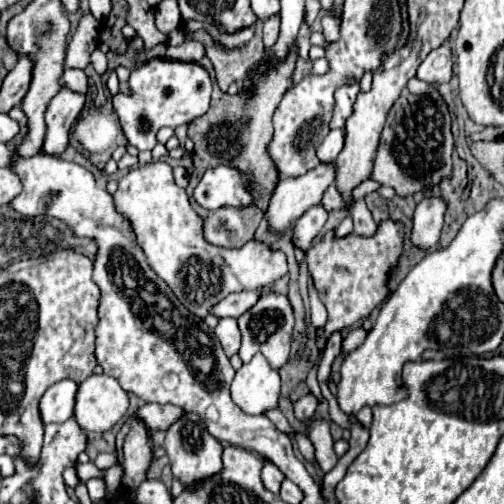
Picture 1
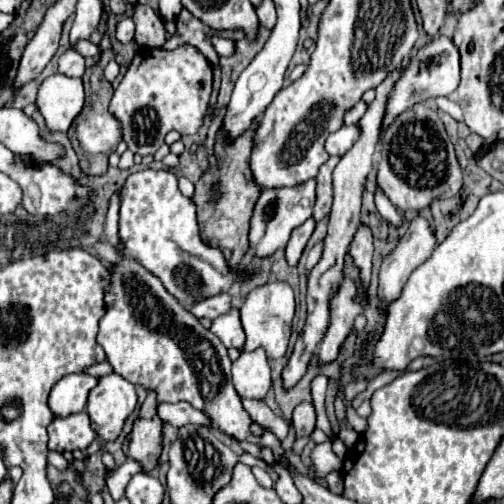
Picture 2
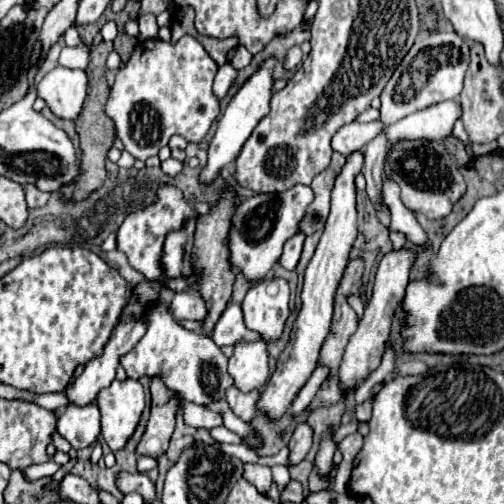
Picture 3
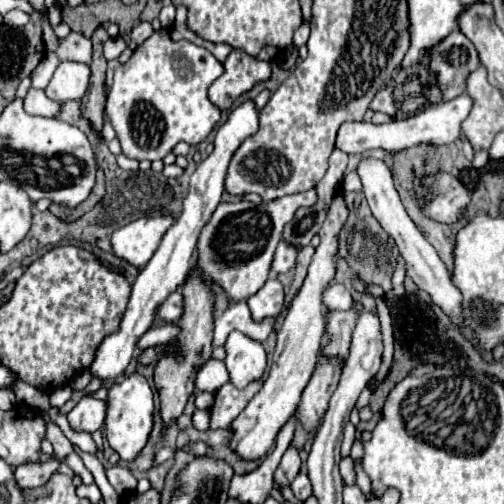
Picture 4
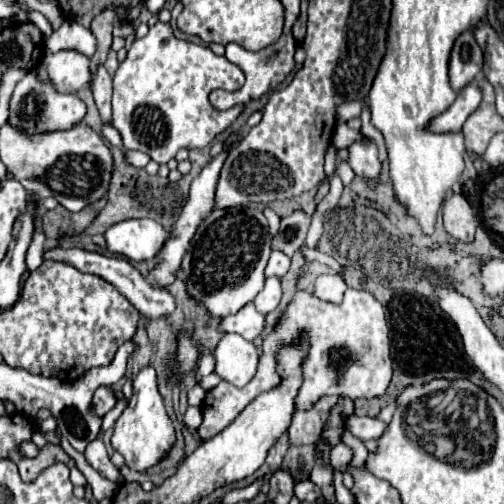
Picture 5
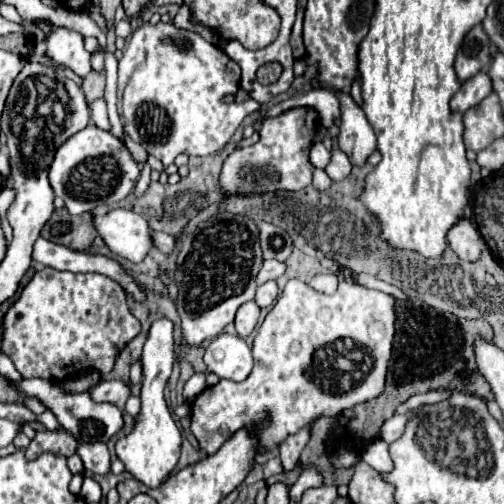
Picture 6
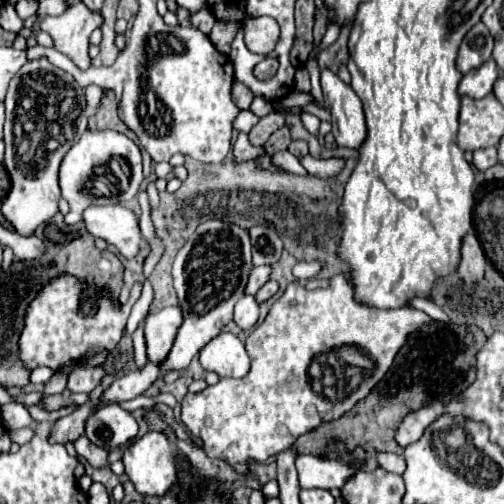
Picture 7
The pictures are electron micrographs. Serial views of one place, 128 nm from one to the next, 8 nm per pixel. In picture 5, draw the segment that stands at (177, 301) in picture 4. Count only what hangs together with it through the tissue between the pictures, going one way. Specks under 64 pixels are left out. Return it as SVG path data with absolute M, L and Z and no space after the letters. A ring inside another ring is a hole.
M56 246L56 248L48 248L44 250L44 258L46 260L56 260L56 262L64 262L64 264L72 264L76 270L80 272L86 272L86 274L96 274L104 280L108 280L112 286L118 288L118 292L122 296L126 296L132 306L146 318L160 318L160 316L168 316L172 310L174 310L174 296L164 290L164 288L158 288L158 286L152 286L128 260L122 260L122 258L114 258L114 256L104 256L104 254L98 254L98 252L88 252L88 250L82 250L82 248L62 248L62 246Z

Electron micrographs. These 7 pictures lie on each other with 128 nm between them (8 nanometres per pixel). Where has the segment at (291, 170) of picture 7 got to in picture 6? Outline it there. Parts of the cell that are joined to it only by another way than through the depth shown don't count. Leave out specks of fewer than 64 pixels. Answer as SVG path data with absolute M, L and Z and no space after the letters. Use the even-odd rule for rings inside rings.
M315 168L313 170L312 184L320 191L328 190L330 188L330 178L322 172L322 168Z

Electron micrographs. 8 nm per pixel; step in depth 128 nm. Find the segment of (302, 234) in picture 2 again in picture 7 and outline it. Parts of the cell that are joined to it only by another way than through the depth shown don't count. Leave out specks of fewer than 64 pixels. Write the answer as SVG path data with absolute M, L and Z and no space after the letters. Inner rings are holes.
M256 266L252 268L250 276L248 276L248 284L244 288L244 294L256 294L260 286L264 286L270 278L270 266Z

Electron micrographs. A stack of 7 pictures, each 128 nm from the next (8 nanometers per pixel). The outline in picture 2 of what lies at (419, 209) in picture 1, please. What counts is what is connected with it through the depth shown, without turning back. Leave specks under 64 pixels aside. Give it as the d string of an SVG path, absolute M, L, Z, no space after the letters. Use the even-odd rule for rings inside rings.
M418 216L410 222L406 234L396 248L384 258L378 276L378 308L388 310L392 300L398 300L408 276L420 266L434 250L436 238L426 218Z

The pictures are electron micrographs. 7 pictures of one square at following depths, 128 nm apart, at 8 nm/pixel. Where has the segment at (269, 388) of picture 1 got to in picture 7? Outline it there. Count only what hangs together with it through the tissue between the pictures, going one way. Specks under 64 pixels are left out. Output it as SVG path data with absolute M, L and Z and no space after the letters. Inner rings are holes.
M220 332L214 340L210 340L202 350L200 350L200 364L208 372L216 372L218 376L230 376L230 378L242 378L250 370L250 358L246 354L244 344L230 332Z

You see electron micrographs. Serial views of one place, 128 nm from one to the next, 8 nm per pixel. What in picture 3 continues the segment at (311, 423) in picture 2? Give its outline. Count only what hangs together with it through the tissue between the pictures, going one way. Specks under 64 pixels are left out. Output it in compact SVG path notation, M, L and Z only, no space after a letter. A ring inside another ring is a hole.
M300 422L296 424L296 430L288 442L288 448L290 448L290 458L288 458L288 466L294 466L294 464L300 464L304 460L304 456L308 454L312 446L312 428L306 424L306 422Z

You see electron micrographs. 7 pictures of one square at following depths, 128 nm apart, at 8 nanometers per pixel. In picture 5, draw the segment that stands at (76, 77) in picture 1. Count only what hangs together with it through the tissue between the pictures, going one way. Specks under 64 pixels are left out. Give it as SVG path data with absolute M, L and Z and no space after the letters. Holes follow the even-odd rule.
M66 20L48 40L46 40L46 48L52 52L58 50L78 50L84 56L92 56L96 50L96 38L92 36L92 32L84 26L80 26L78 22Z

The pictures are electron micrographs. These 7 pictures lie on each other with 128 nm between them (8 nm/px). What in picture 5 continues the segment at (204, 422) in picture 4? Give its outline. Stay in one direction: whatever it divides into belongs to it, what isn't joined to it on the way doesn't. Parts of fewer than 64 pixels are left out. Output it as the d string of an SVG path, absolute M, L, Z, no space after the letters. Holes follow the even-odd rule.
M189 406L183 417L183 423L189 427L197 429L202 423L202 410L200 407Z

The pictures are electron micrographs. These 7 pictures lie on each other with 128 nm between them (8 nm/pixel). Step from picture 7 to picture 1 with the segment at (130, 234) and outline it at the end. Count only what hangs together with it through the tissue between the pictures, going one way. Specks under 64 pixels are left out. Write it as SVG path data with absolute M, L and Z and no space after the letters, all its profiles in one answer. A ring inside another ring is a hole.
M150 162L130 170L118 182L114 204L116 210L130 220L136 242L150 268L172 288L176 298L200 318L206 318L212 306L224 296L270 286L288 272L286 256L278 250L270 250L262 242L250 240L238 250L208 244L202 236L202 218L190 206L186 190L176 186L172 168L164 162Z

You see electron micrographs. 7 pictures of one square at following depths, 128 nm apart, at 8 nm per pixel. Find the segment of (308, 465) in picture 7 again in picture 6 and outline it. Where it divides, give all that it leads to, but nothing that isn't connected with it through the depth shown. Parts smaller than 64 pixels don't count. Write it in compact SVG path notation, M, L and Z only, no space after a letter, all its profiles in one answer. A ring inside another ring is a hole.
M310 464L310 466L300 466L300 468L302 468L302 472L300 472L298 480L296 480L296 484L290 488L290 492L292 492L292 502L298 502L304 490L308 490L308 488L312 488L312 486L322 486L322 474L316 470L316 466Z

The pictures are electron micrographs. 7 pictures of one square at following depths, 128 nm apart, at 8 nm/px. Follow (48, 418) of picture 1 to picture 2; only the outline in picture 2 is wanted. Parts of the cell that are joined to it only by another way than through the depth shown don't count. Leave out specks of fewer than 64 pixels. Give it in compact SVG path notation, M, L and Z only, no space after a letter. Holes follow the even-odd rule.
M70 374L64 376L50 392L50 410L54 416L68 416L86 408L88 392L98 384L96 376Z

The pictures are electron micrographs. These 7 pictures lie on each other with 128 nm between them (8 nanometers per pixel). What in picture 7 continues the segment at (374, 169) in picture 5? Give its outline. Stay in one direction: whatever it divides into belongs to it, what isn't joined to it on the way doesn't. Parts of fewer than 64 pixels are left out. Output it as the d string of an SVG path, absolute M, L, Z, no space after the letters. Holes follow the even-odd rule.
M330 68L320 70L324 108L332 114L332 134L338 146L358 148L366 140L366 120L360 98Z

